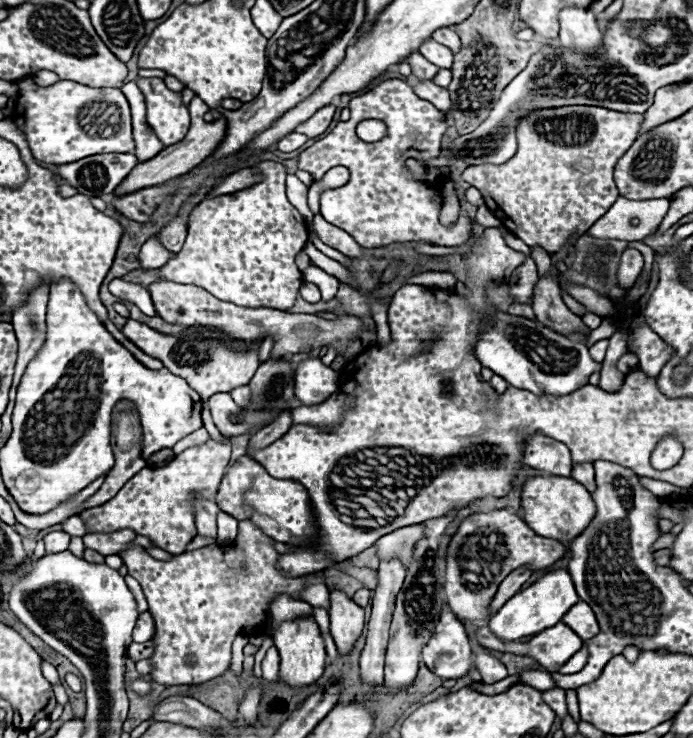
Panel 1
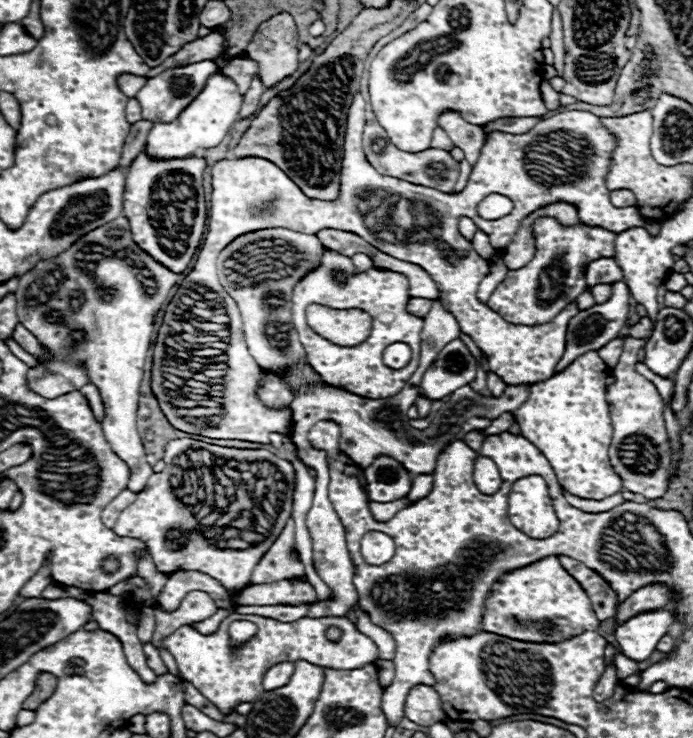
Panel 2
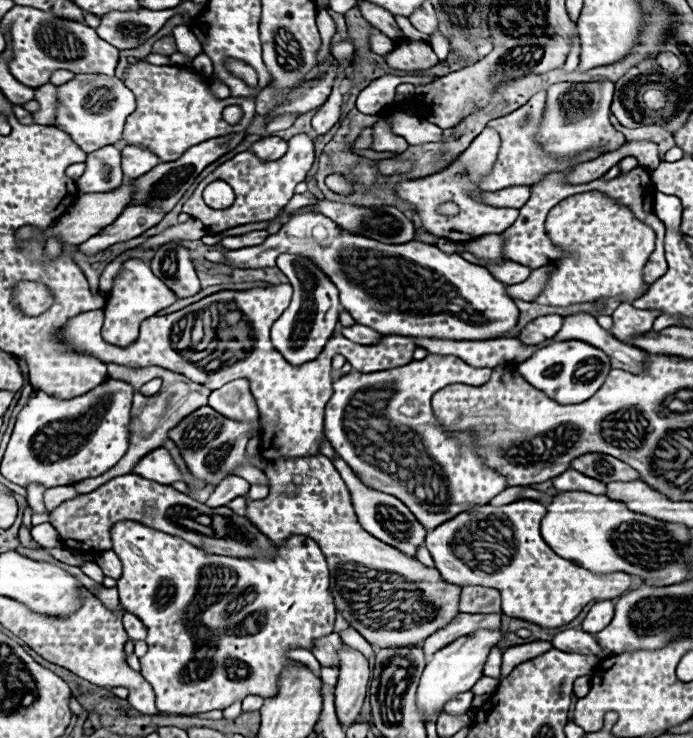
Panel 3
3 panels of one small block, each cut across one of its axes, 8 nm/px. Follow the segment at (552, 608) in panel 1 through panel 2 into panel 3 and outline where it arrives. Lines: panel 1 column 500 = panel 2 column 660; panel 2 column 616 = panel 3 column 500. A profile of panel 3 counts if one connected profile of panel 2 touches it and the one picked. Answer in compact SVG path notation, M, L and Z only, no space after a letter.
M496 628L496 630L476 630L472 634L466 634L458 640L454 640L452 644L444 646L442 650L438 650L432 660L426 664L424 668L424 674L422 674L422 680L418 684L418 692L416 692L416 702L418 702L418 708L424 712L426 720L436 712L436 710L442 710L442 706L456 694L464 692L464 690L470 690L474 686L474 682L478 678L482 678L482 668L484 668L484 662L490 654L490 650L494 646L500 644L500 640L504 638L504 632L502 628Z

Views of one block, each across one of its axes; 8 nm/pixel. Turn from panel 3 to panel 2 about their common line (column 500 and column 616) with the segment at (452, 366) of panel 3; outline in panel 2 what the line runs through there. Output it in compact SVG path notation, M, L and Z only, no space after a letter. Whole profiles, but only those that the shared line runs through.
M596 350L576 358L564 372L550 380L536 382L528 400L514 410L520 432L550 462L564 490L580 498L600 500L622 490L622 482L608 462L608 446L612 440L612 422L606 404L608 366Z

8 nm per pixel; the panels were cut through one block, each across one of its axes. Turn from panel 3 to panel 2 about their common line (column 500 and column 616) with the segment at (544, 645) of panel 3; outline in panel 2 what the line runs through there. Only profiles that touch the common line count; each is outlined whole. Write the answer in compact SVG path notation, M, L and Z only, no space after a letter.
M614 660L610 662L612 666L608 666L602 676L600 676L600 680L596 682L596 686L594 686L594 700L596 702L602 702L602 700L606 700L606 698L610 698L612 694L614 694L614 684L616 684L616 680L618 680L618 676L616 676L616 666L614 666Z

